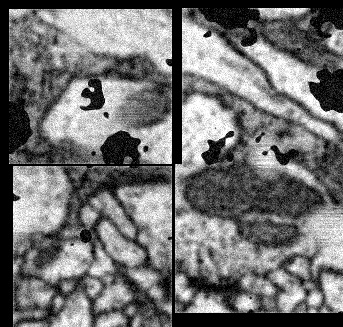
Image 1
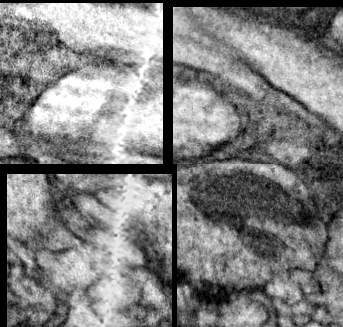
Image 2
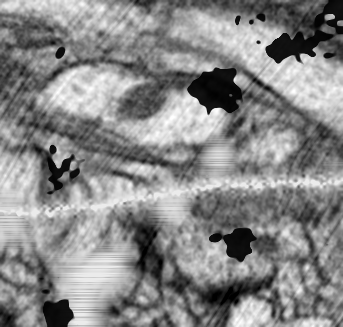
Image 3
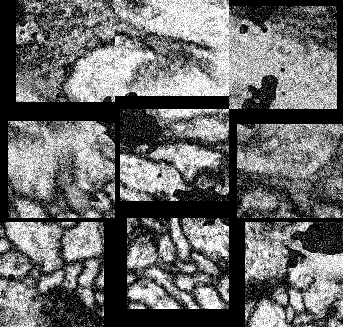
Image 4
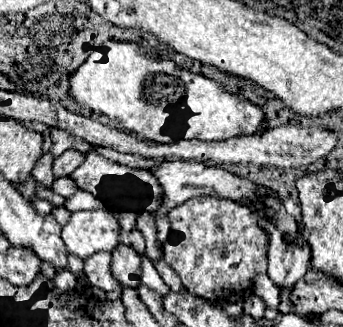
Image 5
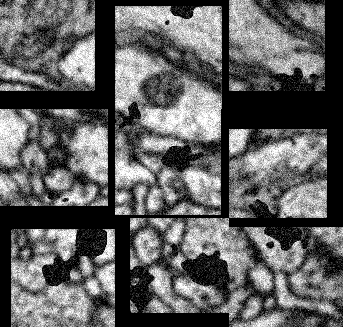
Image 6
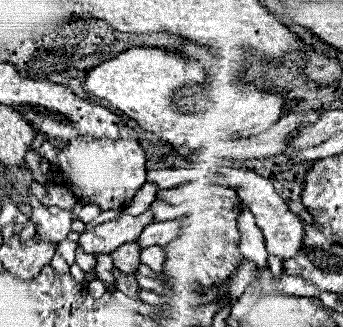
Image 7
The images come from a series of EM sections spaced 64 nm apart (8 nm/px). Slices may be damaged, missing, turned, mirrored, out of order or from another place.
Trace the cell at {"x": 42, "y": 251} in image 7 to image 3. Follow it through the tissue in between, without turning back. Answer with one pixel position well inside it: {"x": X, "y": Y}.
{"x": 17, "y": 274}

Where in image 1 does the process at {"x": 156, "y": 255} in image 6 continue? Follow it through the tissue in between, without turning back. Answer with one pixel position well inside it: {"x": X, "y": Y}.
{"x": 120, "y": 294}

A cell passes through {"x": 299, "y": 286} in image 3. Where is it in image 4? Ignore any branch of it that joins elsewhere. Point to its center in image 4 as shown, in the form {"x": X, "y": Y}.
{"x": 301, "y": 276}

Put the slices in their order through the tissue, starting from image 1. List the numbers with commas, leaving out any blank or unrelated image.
1, 2, 3, 4, 5, 6, 7

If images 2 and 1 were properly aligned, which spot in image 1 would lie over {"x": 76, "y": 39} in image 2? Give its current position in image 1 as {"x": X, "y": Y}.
{"x": 96, "y": 40}

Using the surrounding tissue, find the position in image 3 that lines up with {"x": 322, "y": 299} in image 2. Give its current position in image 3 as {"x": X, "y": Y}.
{"x": 324, "y": 290}

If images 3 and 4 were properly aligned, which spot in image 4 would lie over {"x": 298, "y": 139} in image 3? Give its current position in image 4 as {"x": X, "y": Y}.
{"x": 323, "y": 150}

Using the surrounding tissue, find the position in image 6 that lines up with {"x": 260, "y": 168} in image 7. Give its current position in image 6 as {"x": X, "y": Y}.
{"x": 240, "y": 199}

